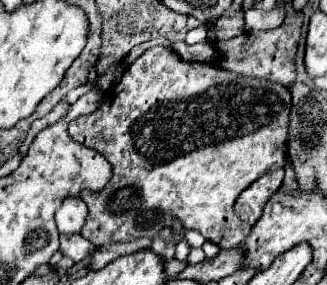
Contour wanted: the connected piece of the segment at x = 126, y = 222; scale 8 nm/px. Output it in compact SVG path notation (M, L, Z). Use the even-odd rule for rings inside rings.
M157 45L157 47L151 47L147 49L125 73L123 77L119 79L117 85L113 85L111 89L107 89L103 93L103 103L97 111L93 111L91 115L85 115L85 117L77 117L71 125L69 125L69 135L99 151L107 161L111 161L113 165L113 179L111 183L99 191L99 193L91 193L91 191L83 191L83 201L87 203L89 207L89 217L87 217L87 223L83 225L81 233L85 235L85 239L89 239L93 245L101 247L101 245L107 245L109 241L133 241L133 239L139 239L139 237L155 237L157 231L161 231L165 225L169 225L169 219L175 215L183 221L183 227L187 229L197 229L207 241L223 247L223 249L229 249L229 247L235 247L239 245L251 231L251 227L247 223L243 223L235 211L233 211L233 205L235 205L235 199L241 195L241 191L245 191L253 181L257 181L261 175L265 175L267 171L275 171L275 169L281 169L285 167L285 163L289 161L289 147L287 147L287 131L289 131L289 113L291 113L291 91L289 87L285 85L279 85L279 83L271 83L271 81L265 81L265 79L253 79L253 77L243 77L243 75L235 75L235 73L229 73L229 71L219 71L207 63L195 63L195 61L185 61L181 59L177 53L171 53L169 49Z

